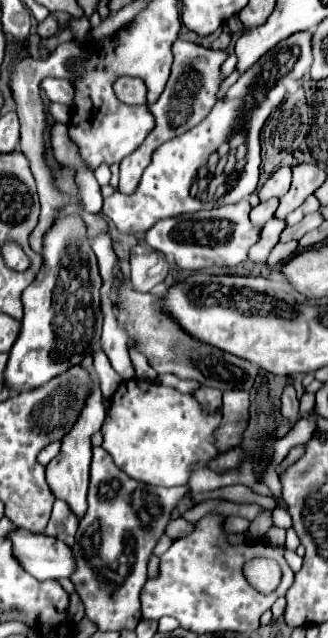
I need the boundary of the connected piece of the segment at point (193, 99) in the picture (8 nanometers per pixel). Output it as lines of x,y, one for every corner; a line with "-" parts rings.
175,41
173,47
173,69
171,69
171,79
163,91
163,95
159,97
159,101
155,103
155,129
149,133
149,137
139,145
139,149
135,149
131,155
127,155
121,161
121,181
119,181
119,191
125,195
135,193
139,181
141,181
141,173
143,169
149,165
151,161
151,153
163,145
165,141
183,135
185,131
193,129
195,125
199,125
209,111
213,109
213,105
217,103
215,93
219,89
221,83
221,63
227,59
225,51
213,51
213,49
203,49
199,45
187,43
187,41

